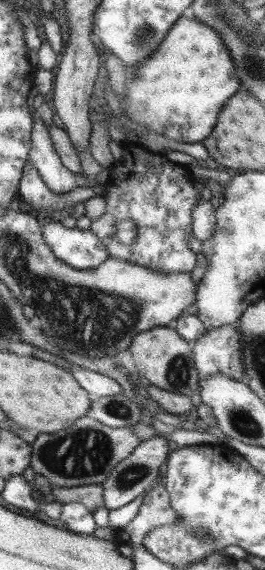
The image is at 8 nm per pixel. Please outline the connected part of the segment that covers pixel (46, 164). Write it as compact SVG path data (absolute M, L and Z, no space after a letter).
M39 119L34 120L32 149L28 151L27 165L32 165L37 170L49 191L56 195L67 194L76 187L90 187L93 183L105 185L108 179L107 168L102 168L93 178L71 173L60 162L55 149L52 148L48 132Z

